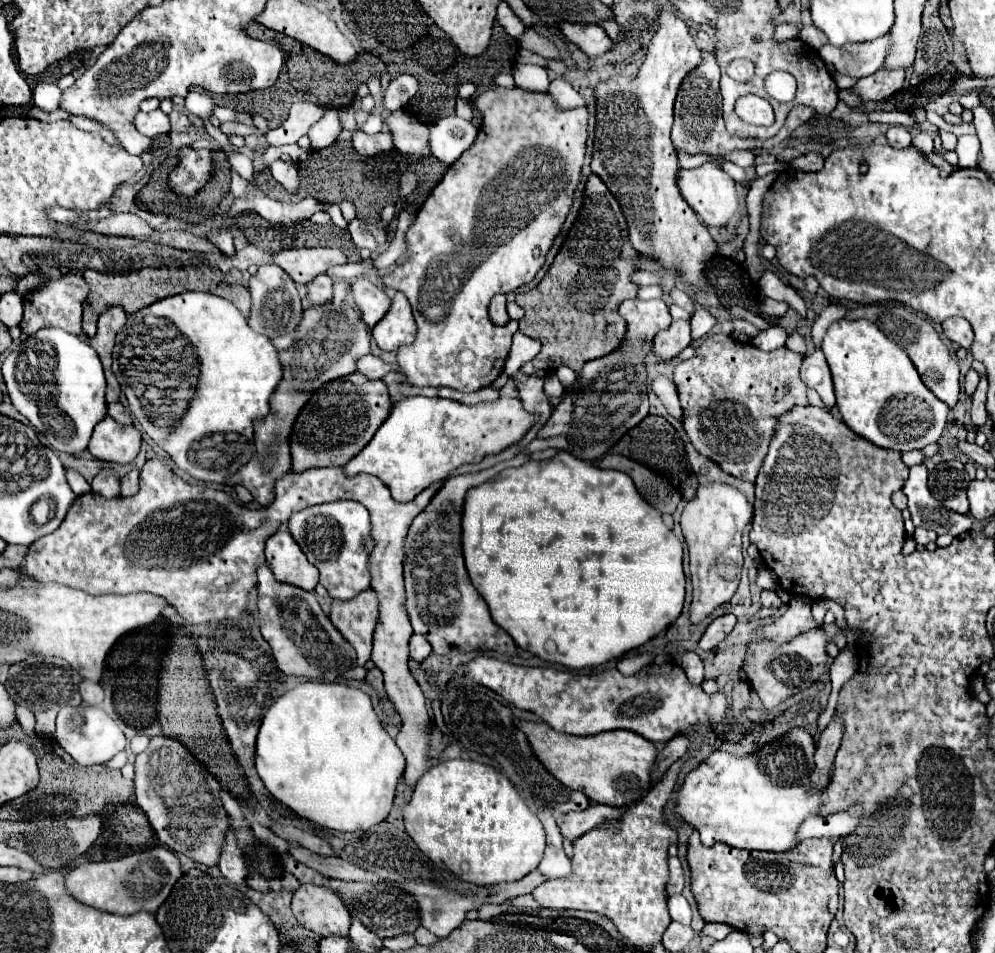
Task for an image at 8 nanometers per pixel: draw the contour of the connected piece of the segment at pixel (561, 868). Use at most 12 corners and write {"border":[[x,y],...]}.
{"border":[[548,809],[538,811],[546,851],[538,869],[546,879],[568,877],[572,865]]}

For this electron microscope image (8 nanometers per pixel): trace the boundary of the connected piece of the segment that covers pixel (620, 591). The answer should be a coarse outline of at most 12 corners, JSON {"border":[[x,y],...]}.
{"border":[[560,451],[468,491],[492,619],[594,667],[682,613],[682,543]]}

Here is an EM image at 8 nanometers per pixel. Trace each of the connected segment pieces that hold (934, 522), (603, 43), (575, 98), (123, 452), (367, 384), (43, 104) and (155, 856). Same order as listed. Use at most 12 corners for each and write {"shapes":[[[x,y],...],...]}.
{"shapes":[[[924,465],[904,485],[912,523],[954,537],[972,519],[948,511],[928,489]],[[562,23],[560,31],[588,57],[614,47],[600,25]],[[564,79],[552,81],[548,93],[560,109],[586,105]],[[106,417],[94,427],[88,451],[124,465],[140,451],[140,431]],[[362,373],[316,391],[292,431],[292,471],[342,467],[392,411]],[[38,83],[32,101],[48,113],[58,109],[62,91],[54,83]],[[158,845],[66,875],[80,903],[154,913],[182,869]]]}

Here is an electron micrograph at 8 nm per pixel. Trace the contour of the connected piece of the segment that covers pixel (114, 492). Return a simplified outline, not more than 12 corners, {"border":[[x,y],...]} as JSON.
{"border":[[100,472],[91,490],[108,499],[120,495],[120,477]]}

